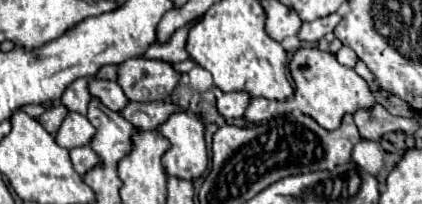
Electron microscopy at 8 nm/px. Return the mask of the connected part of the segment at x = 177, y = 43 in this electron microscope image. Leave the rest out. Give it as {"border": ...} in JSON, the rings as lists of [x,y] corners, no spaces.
{"border":[[[186,25],[182,29],[178,29],[172,39],[164,45],[150,45],[142,57],[156,57],[158,61],[168,61],[168,63],[176,63],[176,61],[186,61],[190,55],[186,51],[186,37],[188,37],[188,31],[190,31],[192,25]]]}

